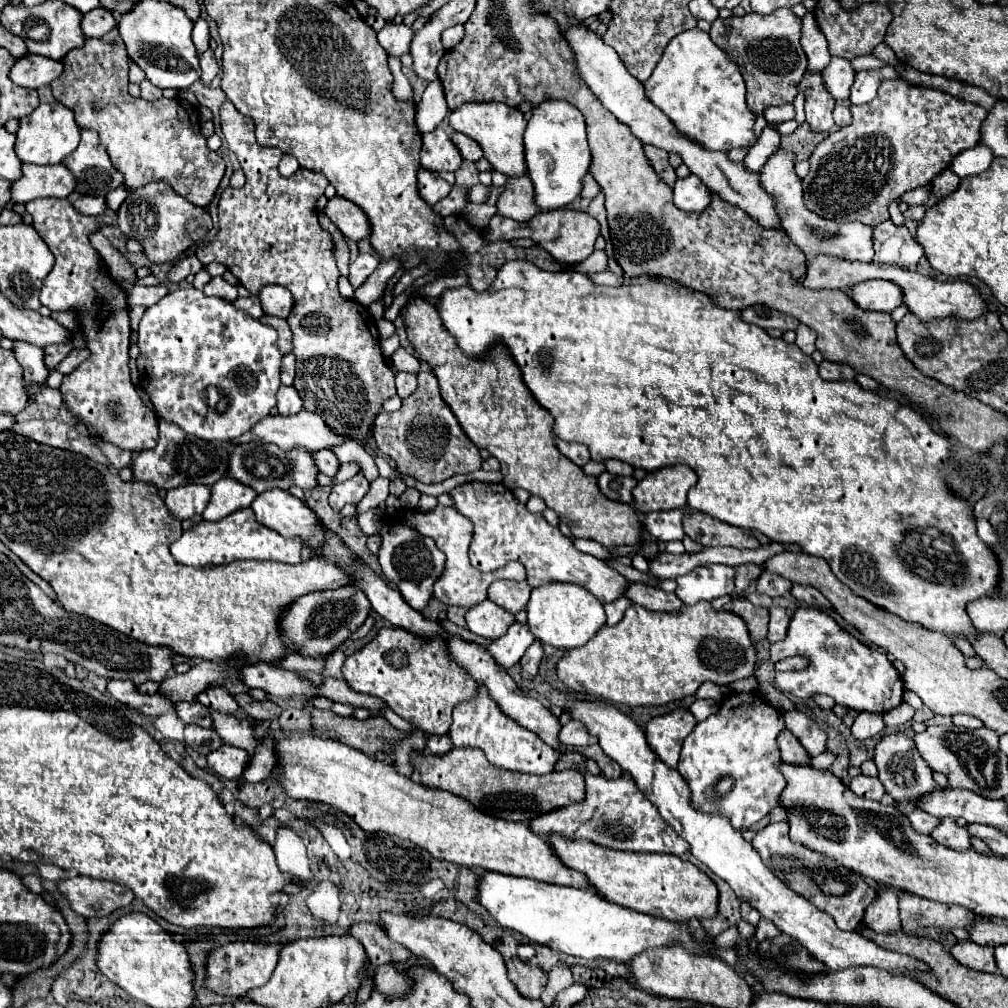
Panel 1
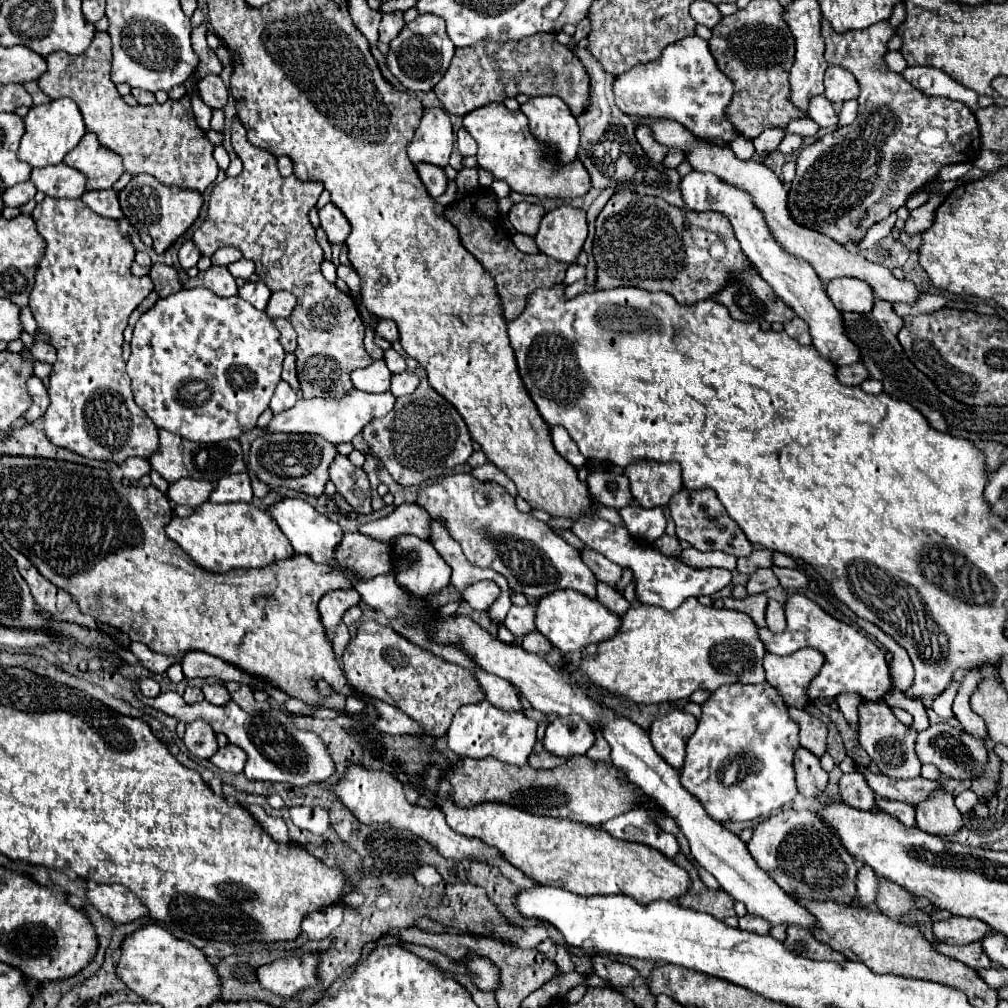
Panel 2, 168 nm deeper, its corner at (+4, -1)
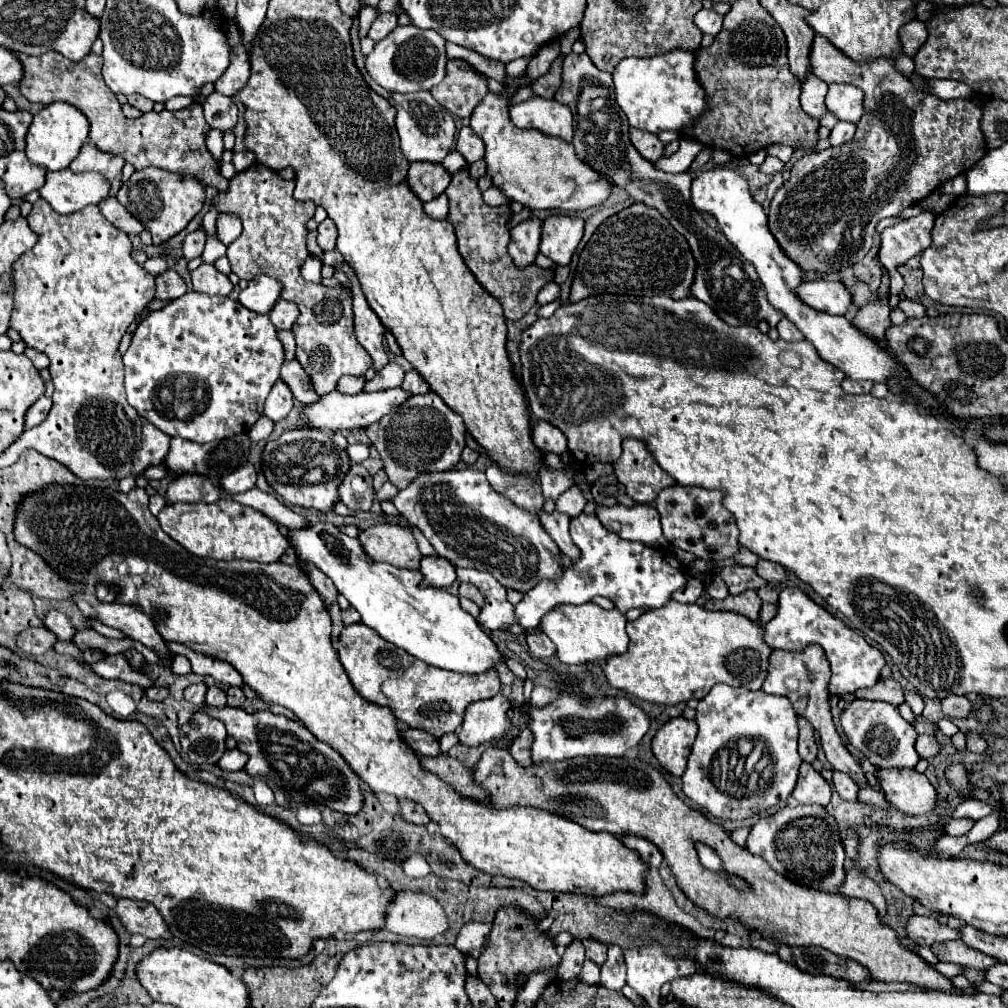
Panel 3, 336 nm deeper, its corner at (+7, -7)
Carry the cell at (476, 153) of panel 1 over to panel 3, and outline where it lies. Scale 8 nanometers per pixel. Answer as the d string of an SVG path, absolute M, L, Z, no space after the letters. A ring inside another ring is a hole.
M462 127L456 139L456 151L468 161L474 163L484 157L484 141L472 131L472 127Z

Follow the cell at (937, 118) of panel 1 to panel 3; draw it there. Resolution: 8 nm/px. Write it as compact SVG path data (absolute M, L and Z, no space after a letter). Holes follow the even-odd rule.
M814 35L810 51L810 67L816 77L826 83L852 83L864 91L864 117L856 125L856 135L842 147L826 151L810 151L790 169L790 179L776 191L770 201L768 227L784 253L804 271L830 277L848 265L856 265L872 247L876 223L892 217L902 209L916 205L940 185L974 167L986 153L986 141L980 129L982 109L972 99L942 101L936 95L916 91L912 83L900 75L892 61L876 59L872 63L856 63L836 51L828 39Z

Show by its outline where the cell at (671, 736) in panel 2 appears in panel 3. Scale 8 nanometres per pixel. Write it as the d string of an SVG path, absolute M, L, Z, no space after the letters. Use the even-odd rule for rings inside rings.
M676 717L664 723L652 739L652 753L658 759L658 763L672 775L680 777L686 769L686 761L696 739L696 733L696 721L684 717Z

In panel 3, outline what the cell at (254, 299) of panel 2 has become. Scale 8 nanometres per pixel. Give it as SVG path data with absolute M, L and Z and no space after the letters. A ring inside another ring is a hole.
M258 275L254 277L244 291L240 291L240 303L254 311L254 313L270 313L270 309L280 299L282 283L278 279L272 279L270 275Z

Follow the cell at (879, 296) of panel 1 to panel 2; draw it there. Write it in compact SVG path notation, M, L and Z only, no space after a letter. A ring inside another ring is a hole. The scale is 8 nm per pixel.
M835 279L827 285L827 295L839 311L869 313L873 309L873 293L869 285L859 279Z

